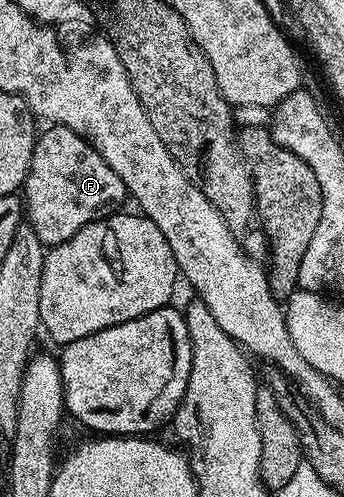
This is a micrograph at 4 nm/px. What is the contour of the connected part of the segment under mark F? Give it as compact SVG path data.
M48 125L45 128L45 131L43 128L36 136L30 169L22 188L22 203L26 208L26 221L34 233L38 233L38 241L42 241L45 248L51 249L62 245L62 241L70 241L70 237L74 237L74 233L78 233L78 229L86 224L113 214L114 209L119 208L116 206L123 199L129 198L129 193L122 177L118 177L118 173L106 165L104 158L93 149L88 140L68 127Z

